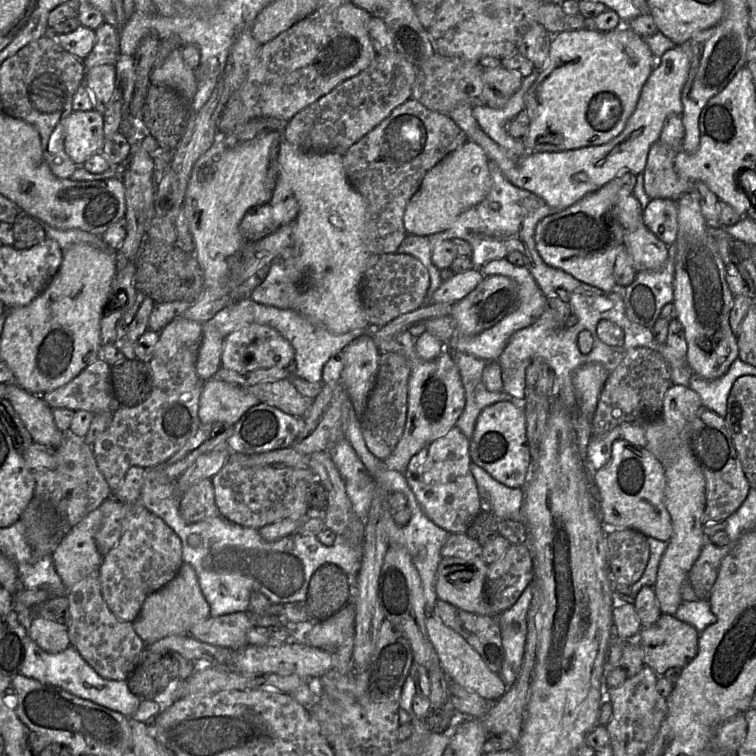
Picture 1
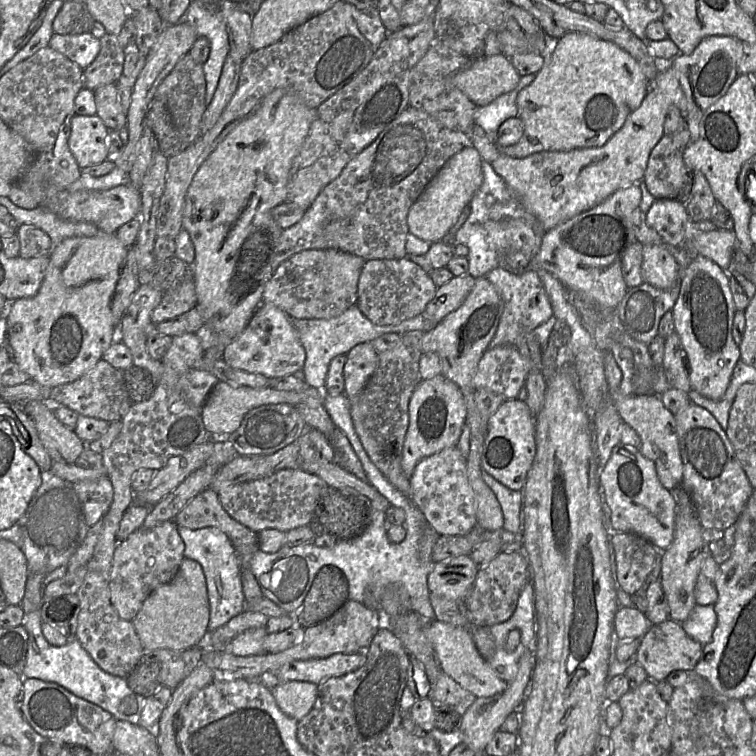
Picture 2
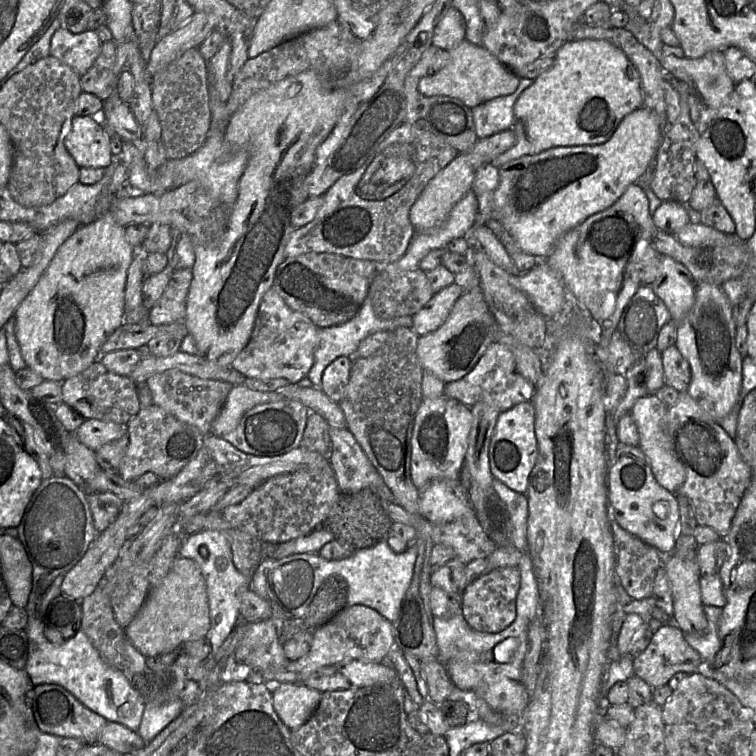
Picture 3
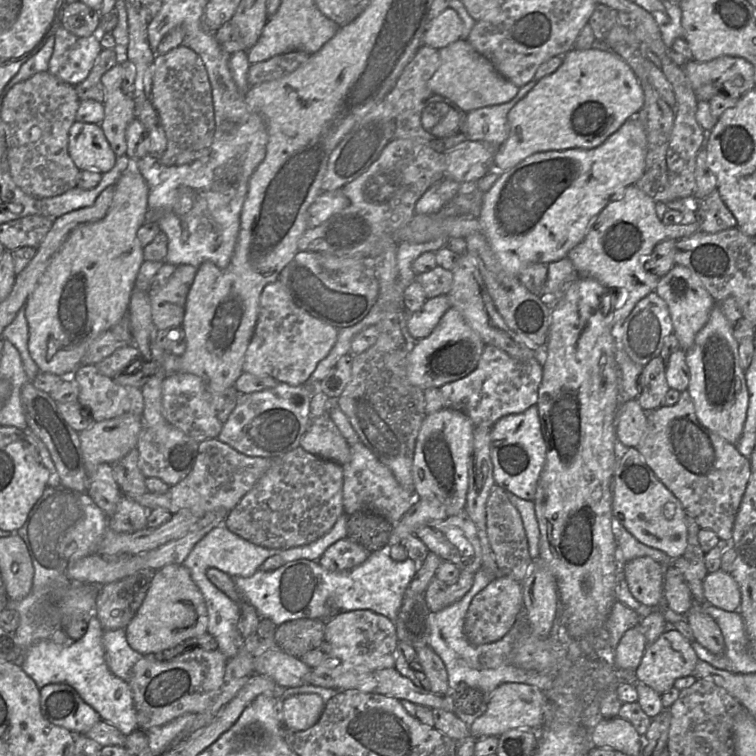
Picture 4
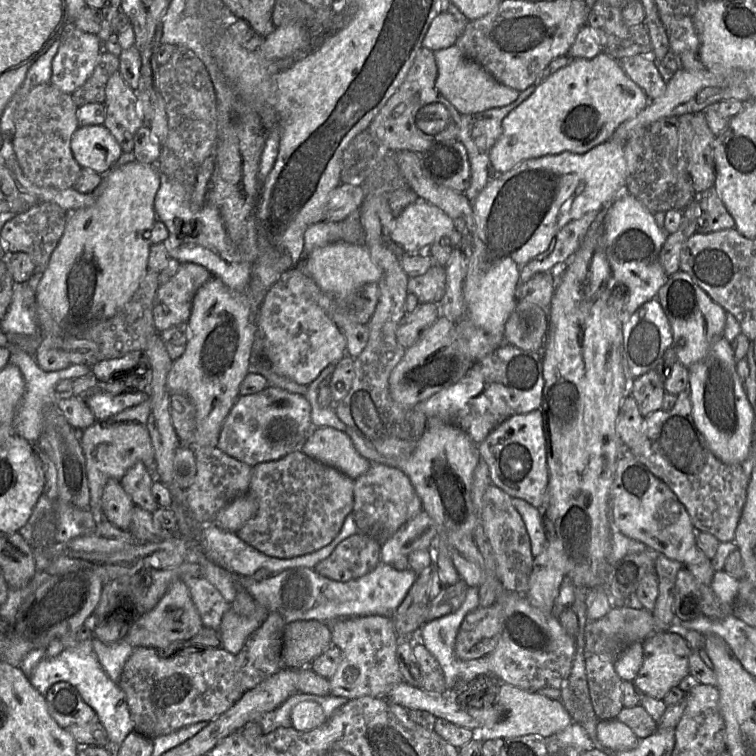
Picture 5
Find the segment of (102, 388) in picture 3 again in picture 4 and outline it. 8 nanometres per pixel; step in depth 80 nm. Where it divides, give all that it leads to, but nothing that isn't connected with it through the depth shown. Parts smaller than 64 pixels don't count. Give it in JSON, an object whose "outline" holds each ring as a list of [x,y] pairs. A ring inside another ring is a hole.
{"outline":[[[81,365],[71,378],[79,385],[77,401],[94,421],[143,412],[141,390],[116,383],[113,378],[103,375],[96,365]]]}

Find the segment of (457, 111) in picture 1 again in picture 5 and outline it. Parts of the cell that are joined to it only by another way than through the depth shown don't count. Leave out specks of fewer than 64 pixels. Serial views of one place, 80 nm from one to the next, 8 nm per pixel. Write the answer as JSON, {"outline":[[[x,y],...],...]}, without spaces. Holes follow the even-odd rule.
{"outline":[[[608,139],[585,153],[564,151],[525,160],[490,179],[472,202],[476,234],[463,285],[466,316],[455,323],[455,346],[470,362],[478,362],[507,343],[505,327],[518,302],[516,290],[534,274],[550,271],[577,251],[595,217],[626,190],[626,172],[624,143]]]}

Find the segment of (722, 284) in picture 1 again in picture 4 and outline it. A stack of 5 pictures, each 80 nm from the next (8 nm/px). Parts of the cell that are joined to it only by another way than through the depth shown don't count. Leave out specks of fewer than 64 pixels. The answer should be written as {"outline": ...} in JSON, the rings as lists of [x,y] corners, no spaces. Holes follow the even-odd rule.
{"outline":[[[718,303],[712,308],[705,326],[697,333],[691,349],[685,352],[690,371],[688,393],[690,394],[698,420],[709,430],[727,442],[737,445],[742,437],[749,407],[749,393],[744,371],[740,366],[738,342],[733,335],[733,325],[727,320]]]}

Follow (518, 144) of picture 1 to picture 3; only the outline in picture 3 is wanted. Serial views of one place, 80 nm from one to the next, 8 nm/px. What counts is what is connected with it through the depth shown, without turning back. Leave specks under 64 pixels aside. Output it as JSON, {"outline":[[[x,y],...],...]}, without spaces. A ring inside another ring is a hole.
{"outline":[[[522,77],[517,89],[512,94],[494,98],[472,108],[475,131],[479,139],[488,138],[512,128],[514,103],[519,95],[532,85],[533,81]]]}

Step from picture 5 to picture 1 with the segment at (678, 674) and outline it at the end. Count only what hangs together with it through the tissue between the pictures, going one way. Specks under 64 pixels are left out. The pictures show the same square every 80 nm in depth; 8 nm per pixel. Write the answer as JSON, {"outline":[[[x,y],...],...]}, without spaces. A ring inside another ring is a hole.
{"outline":[[[662,614],[653,625],[643,628],[635,639],[642,648],[644,665],[663,676],[670,668],[686,667],[698,653],[700,632],[692,625],[679,620],[675,615]]]}

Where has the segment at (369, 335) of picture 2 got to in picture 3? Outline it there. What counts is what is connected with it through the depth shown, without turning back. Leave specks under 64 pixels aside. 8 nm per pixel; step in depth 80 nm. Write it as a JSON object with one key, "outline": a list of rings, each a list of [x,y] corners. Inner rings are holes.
{"outline":[[[366,298],[359,313],[352,320],[337,326],[319,328],[318,344],[314,352],[314,363],[308,372],[307,378],[316,388],[321,389],[322,376],[328,365],[339,356],[353,355],[360,342],[367,336],[377,331],[393,331],[399,327],[412,328],[412,326],[412,316],[402,316],[394,319],[379,318],[372,308],[370,299]]]}

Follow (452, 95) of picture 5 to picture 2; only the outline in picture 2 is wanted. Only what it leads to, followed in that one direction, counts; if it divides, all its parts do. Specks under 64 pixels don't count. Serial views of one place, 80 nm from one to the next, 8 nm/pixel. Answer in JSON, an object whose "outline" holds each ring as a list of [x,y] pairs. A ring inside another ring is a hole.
{"outline":[[[502,53],[471,58],[471,63],[451,76],[451,83],[476,106],[485,106],[516,88],[520,75]]]}

